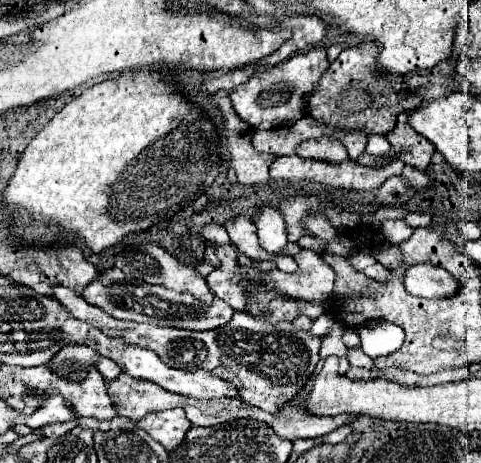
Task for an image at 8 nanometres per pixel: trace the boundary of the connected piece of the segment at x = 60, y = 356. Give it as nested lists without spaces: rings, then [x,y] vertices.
[[[66,344],[58,354],[52,356],[52,360],[48,362],[48,370],[58,374],[60,378],[82,382],[100,358],[102,356],[90,346]]]

